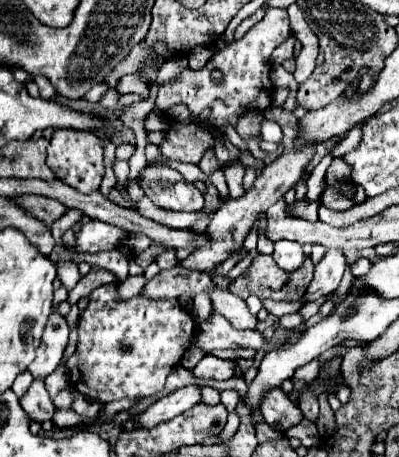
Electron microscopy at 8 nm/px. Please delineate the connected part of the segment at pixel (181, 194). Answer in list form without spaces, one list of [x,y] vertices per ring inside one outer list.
[[[151,165],[143,175],[143,189],[163,209],[199,211],[203,195],[197,187],[189,187],[179,171],[165,165]]]

